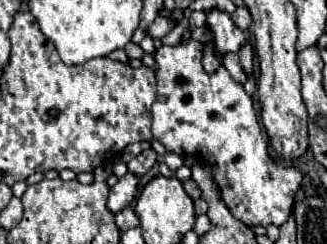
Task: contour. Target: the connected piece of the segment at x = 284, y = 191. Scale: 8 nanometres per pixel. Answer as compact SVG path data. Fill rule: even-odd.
M188 31L184 39L186 43L178 47L160 47L154 55L158 63L158 97L150 107L154 139L178 155L204 155L212 167L222 199L236 219L246 225L266 227L272 223L280 227L292 211L302 173L292 167L278 165L270 157L252 99L246 95L244 87L228 75L226 67L208 75L200 63L202 45L194 41ZM248 167L256 167L256 171Z

